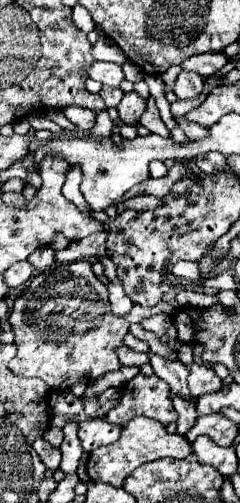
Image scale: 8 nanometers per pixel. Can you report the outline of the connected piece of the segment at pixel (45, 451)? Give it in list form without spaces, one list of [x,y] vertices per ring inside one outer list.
[[[43,438],[35,440],[33,442],[33,450],[41,456],[43,464],[49,468],[49,470],[57,470],[59,468],[59,462],[61,462],[61,450],[51,446],[49,442],[45,442]]]

